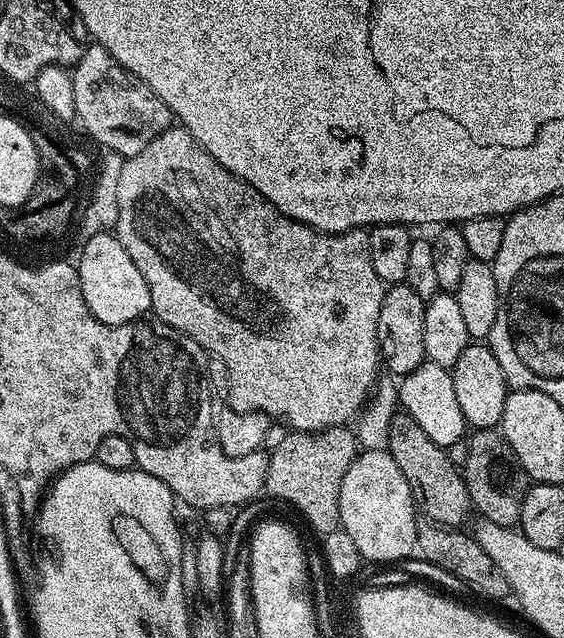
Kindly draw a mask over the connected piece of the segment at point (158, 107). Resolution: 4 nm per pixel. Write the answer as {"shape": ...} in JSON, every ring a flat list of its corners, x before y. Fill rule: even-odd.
{"shape":[[91,44,81,60,76,62,71,75,75,117,92,134,103,150,121,154,124,159,137,156,149,140,165,132,173,124,173,115,161,99,137,76,133,76,105,47]]}

